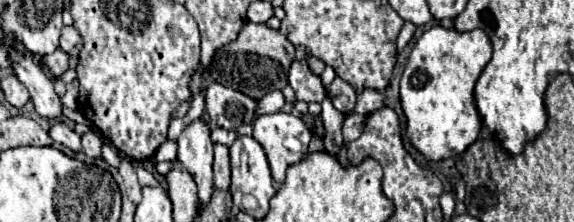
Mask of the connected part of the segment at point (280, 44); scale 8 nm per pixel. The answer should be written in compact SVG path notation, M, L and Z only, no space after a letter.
M246 21L246 25L240 29L240 35L236 37L236 43L228 43L220 47L220 51L216 51L208 73L212 81L232 87L258 101L266 93L284 89L288 85L288 69L292 61L294 45L280 31Z

